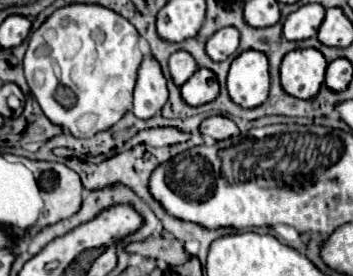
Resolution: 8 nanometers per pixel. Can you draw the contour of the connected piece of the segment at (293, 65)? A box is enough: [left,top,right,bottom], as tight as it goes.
[281,49,327,99]

